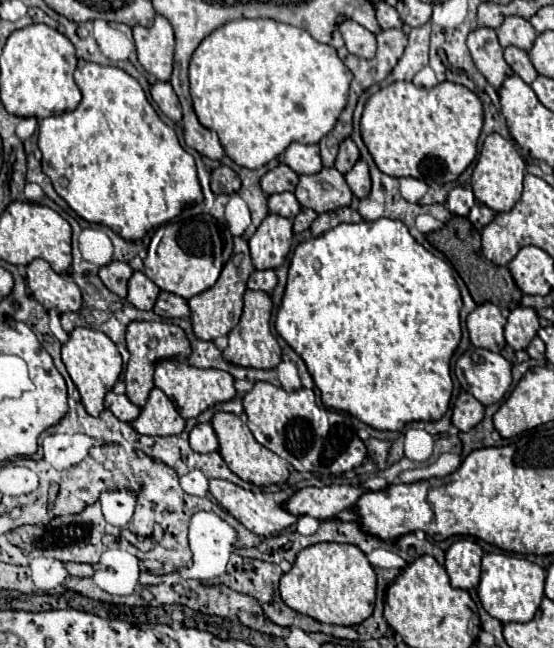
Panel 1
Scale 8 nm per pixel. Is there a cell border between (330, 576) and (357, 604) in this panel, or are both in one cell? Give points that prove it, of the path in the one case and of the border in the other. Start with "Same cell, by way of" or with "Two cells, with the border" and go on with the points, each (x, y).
Same cell, by way of (344, 603)

